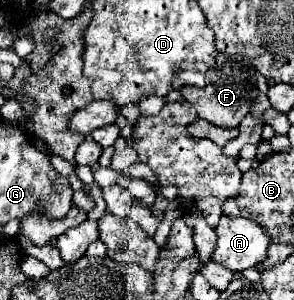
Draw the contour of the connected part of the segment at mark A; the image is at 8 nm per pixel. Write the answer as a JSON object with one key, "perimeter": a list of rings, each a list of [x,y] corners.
{"perimeter":[[[222,216],[216,234],[218,246],[212,260],[234,272],[258,266],[268,258],[270,238],[262,226],[248,218]]]}

